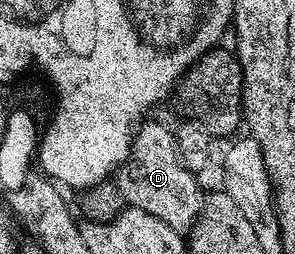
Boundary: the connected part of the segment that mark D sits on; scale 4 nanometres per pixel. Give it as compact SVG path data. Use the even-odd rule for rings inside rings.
M157 124L144 125L145 133L138 135L129 149L129 159L116 173L115 183L126 205L155 214L159 222L167 222L176 232L188 233L198 221L201 213L203 189L193 177L194 169L181 159L176 139L169 138L166 144L157 144L161 140L161 128Z

